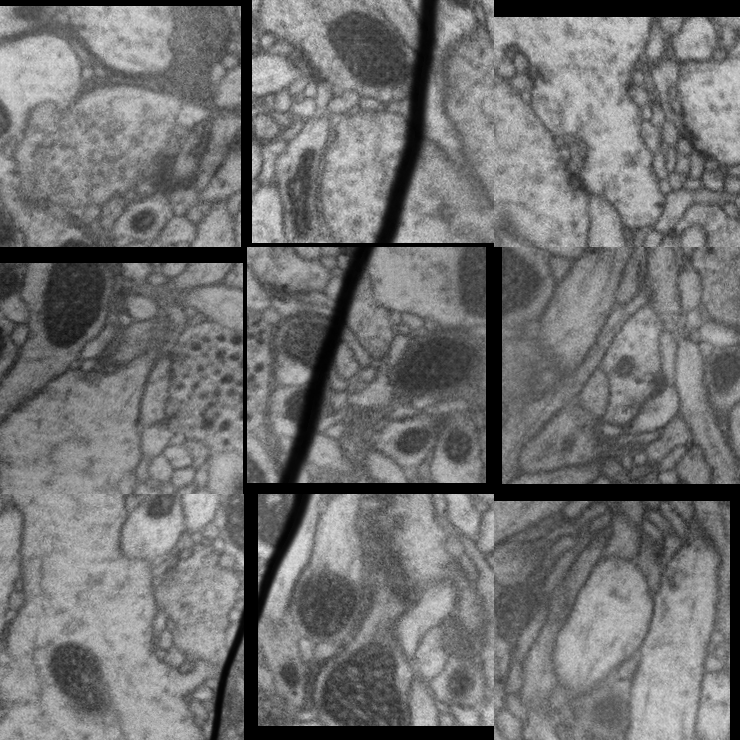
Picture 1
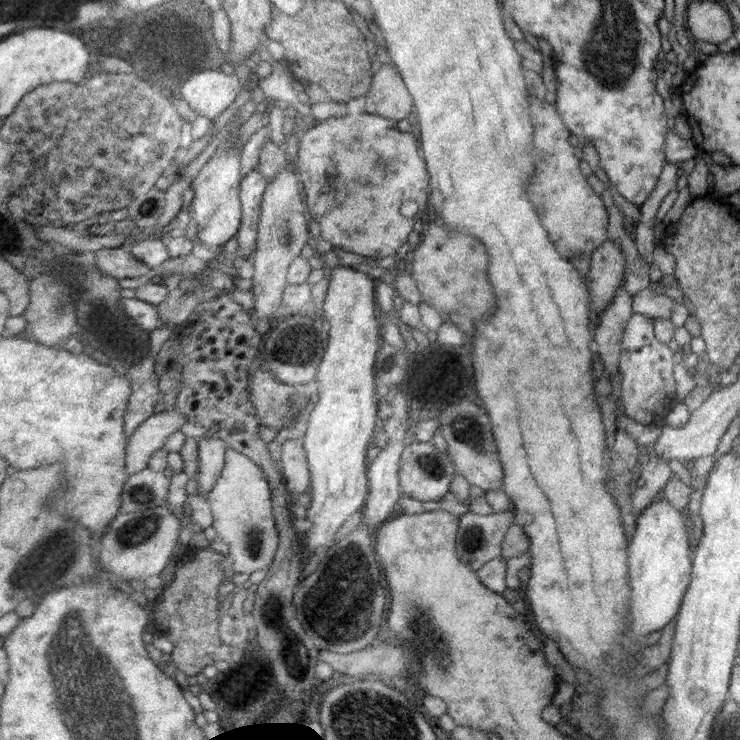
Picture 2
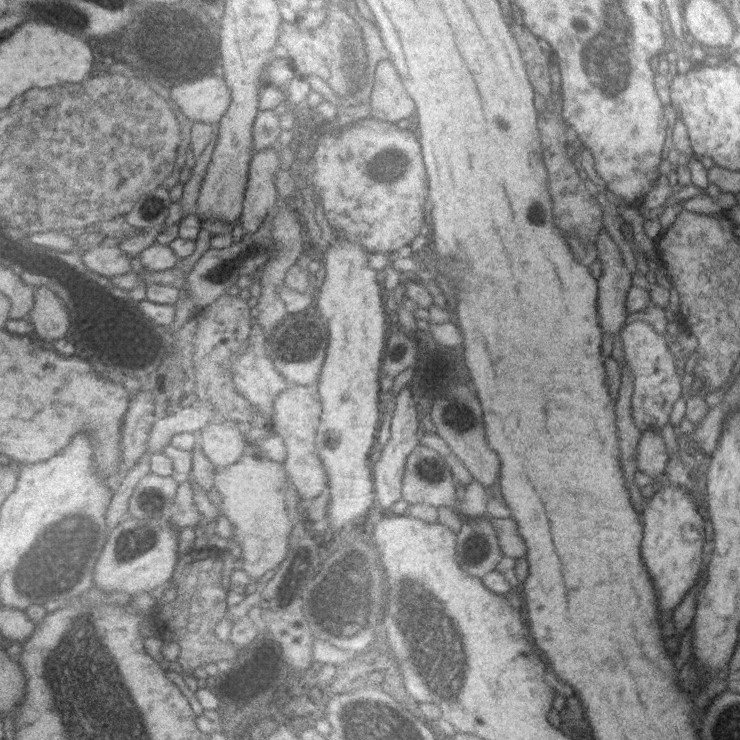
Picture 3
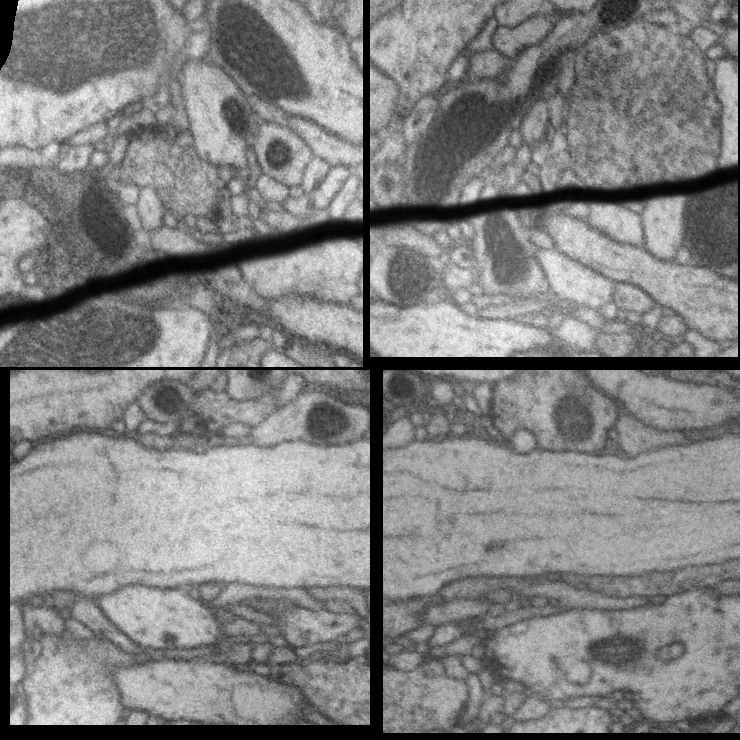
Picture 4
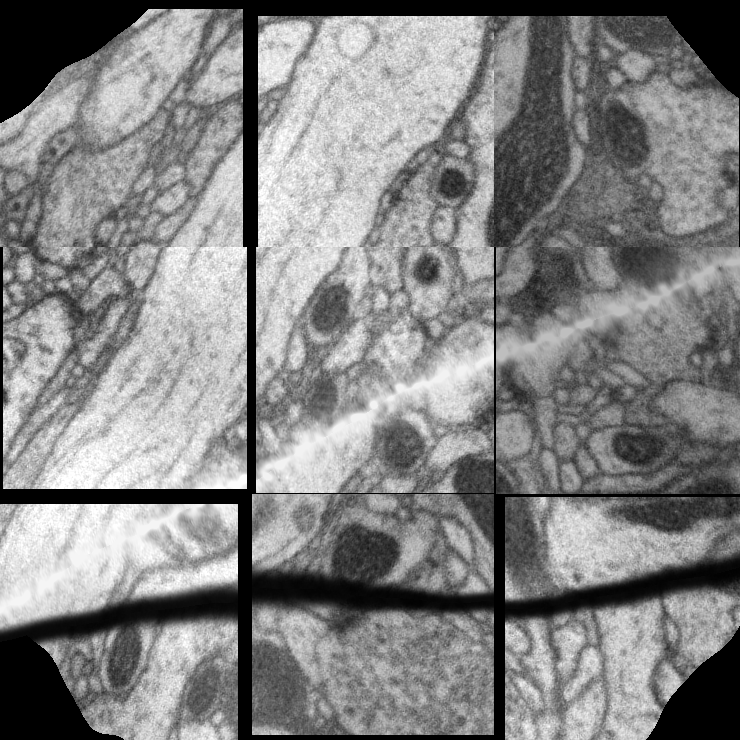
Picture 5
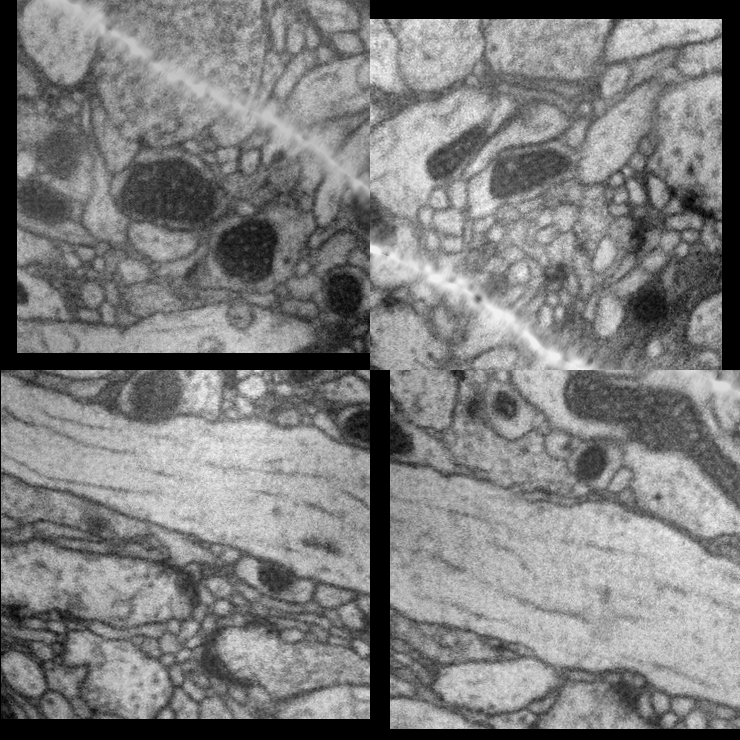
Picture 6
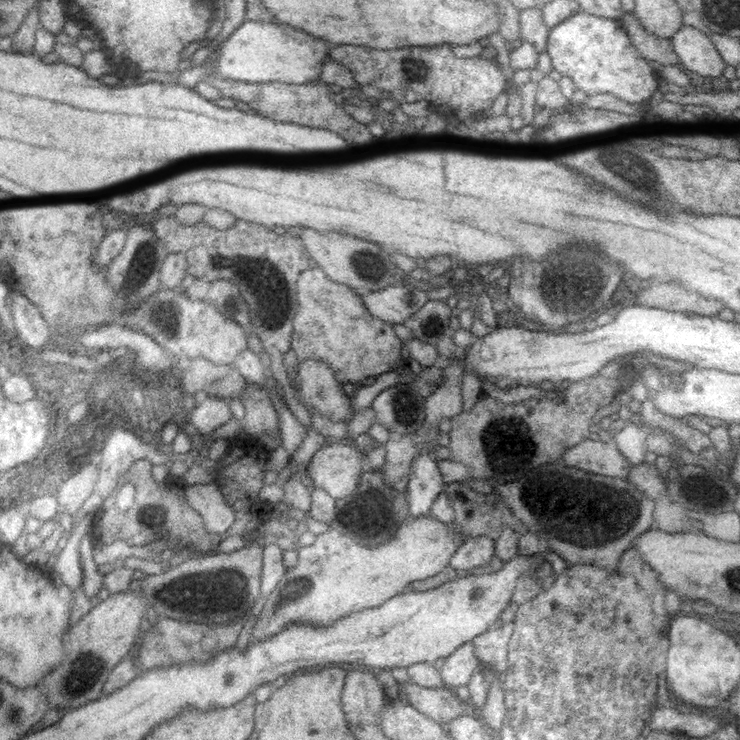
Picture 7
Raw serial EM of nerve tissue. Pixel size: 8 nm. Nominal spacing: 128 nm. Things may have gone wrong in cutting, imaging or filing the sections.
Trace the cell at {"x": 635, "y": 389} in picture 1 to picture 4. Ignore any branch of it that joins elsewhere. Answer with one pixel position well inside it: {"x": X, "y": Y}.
{"x": 300, "y": 626}

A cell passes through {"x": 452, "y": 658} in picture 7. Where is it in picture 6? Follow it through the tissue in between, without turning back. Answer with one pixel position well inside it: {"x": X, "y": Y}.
{"x": 306, "y": 60}

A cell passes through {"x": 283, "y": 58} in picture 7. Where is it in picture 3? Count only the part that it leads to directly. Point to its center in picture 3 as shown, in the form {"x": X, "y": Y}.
{"x": 672, "y": 549}

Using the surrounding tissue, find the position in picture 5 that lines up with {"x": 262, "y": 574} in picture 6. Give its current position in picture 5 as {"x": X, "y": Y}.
{"x": 139, "y": 279}

